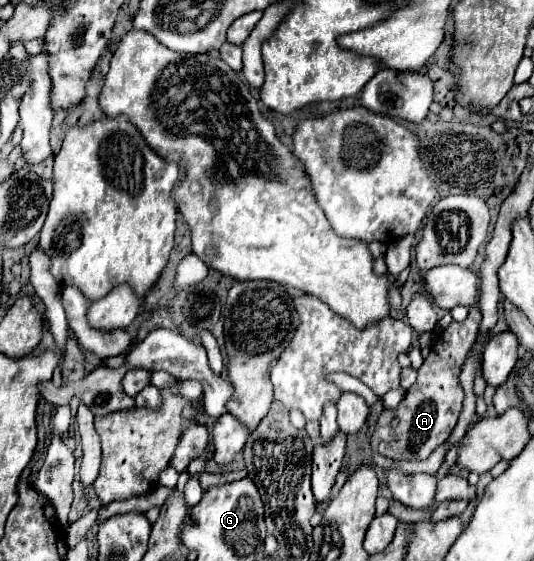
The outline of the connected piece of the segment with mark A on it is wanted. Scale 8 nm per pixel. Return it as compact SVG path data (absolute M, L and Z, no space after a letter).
M470 309L466 321L462 323L452 321L446 331L438 333L438 337L432 343L430 355L418 369L418 381L406 391L406 397L400 401L394 413L400 419L398 427L390 425L392 413L382 411L376 431L372 435L372 451L394 461L426 461L430 453L450 437L464 401L464 391L458 383L460 365L476 339L480 321L482 321L480 309Z

